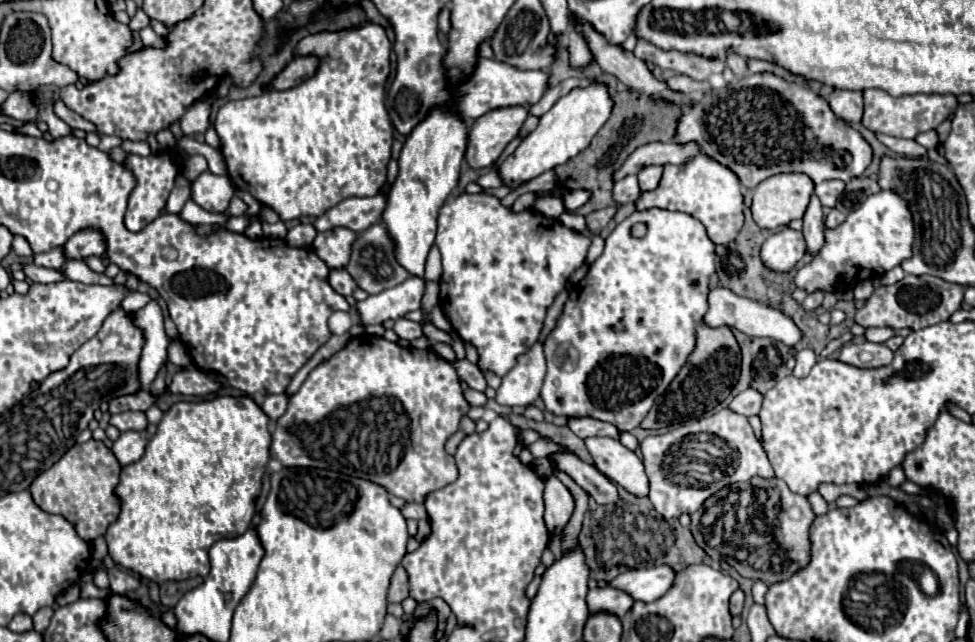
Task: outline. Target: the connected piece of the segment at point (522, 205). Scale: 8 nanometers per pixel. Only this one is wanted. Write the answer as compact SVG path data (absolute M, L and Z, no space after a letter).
M528 192L528 194L522 194L514 204L512 204L512 212L522 212L522 210L532 210L534 208L534 202L536 202L536 194L534 192Z

